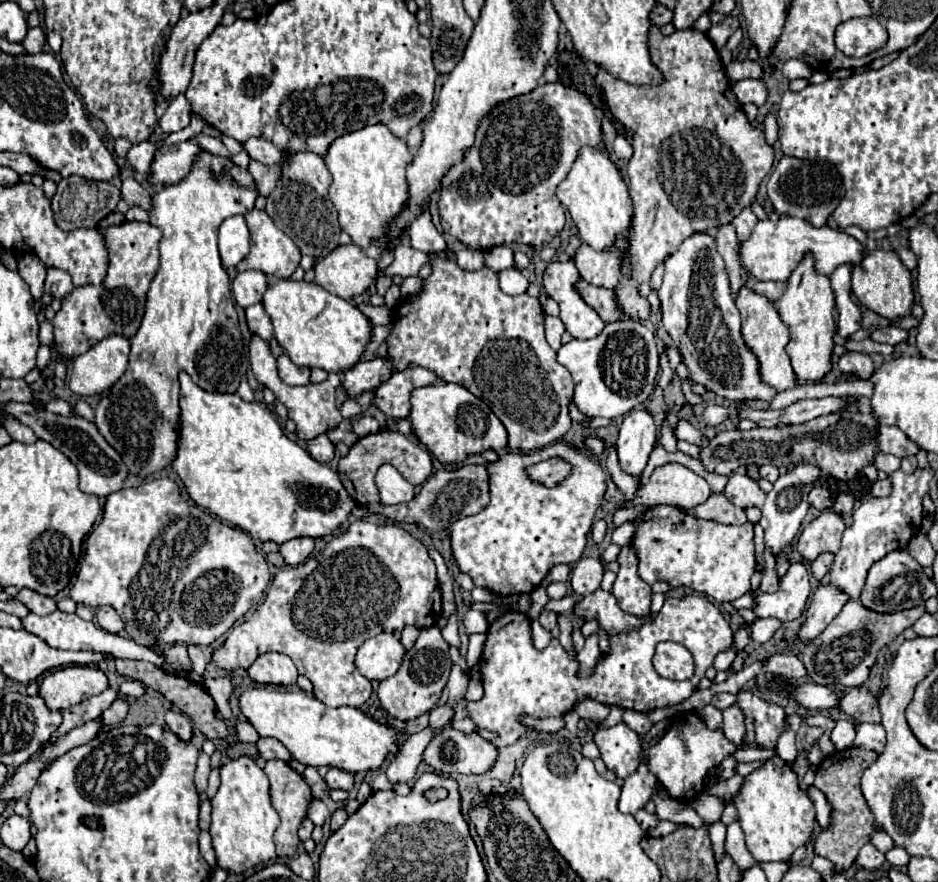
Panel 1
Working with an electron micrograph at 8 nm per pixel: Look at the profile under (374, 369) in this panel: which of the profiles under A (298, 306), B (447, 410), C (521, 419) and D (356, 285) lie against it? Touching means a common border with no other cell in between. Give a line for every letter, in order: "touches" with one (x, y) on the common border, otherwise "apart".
A: touches (351, 367)
B: apart
C: touches (392, 362)
D: apart

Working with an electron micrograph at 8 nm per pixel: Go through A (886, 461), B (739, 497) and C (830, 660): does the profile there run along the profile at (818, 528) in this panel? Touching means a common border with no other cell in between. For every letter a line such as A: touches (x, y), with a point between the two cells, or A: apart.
A: apart
B: apart
C: apart

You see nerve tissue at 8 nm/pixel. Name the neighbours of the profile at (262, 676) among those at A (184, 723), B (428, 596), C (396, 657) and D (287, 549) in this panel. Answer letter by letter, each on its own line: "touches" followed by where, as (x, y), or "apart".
A: apart
B: touches (279, 653)
C: apart
D: apart

